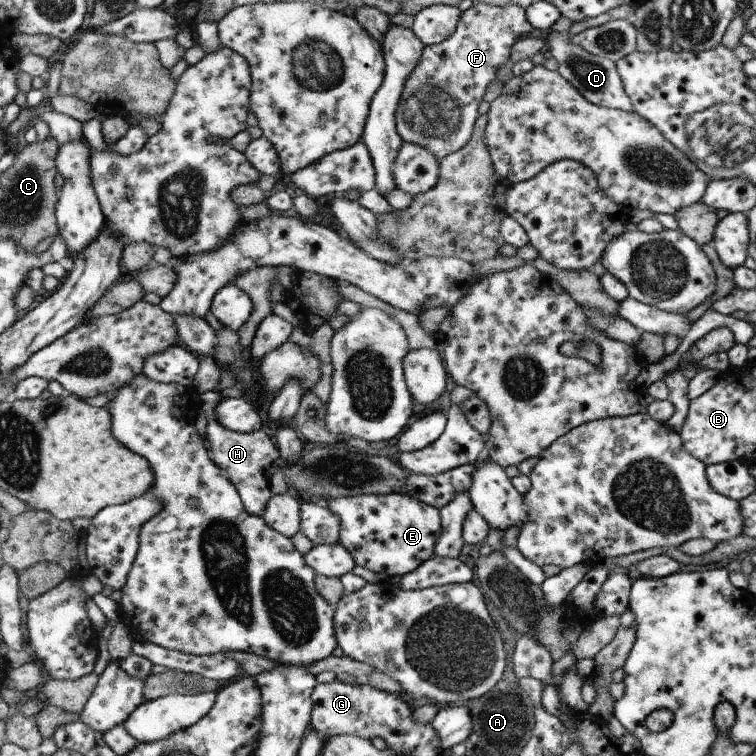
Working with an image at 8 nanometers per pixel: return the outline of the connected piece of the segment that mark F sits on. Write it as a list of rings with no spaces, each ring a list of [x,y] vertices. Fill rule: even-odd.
[[[478,1],[461,13],[457,29],[440,44],[423,48],[420,62],[413,68],[405,82],[402,98],[395,114],[396,128],[402,140],[425,146],[438,160],[460,150],[471,138],[476,119],[480,116],[478,105],[488,90],[488,84],[496,78],[499,65],[511,57],[512,45],[522,37],[534,34],[528,22],[525,8],[515,3],[497,7]]]

